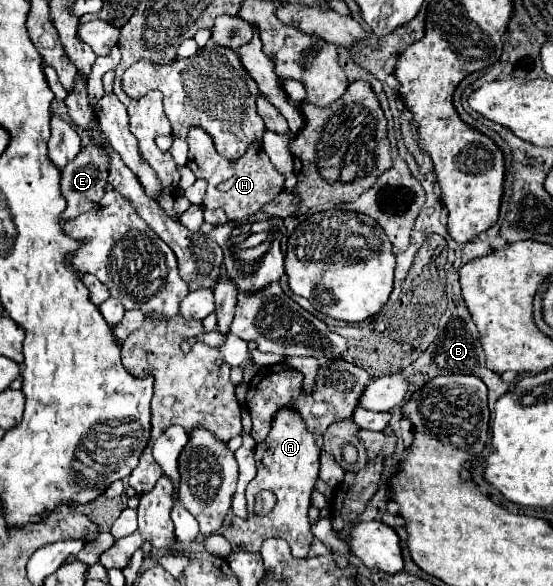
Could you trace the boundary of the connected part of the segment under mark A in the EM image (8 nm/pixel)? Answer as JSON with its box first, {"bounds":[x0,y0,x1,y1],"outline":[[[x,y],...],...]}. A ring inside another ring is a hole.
{"bounds":[223,409,319,557],"outline":[[[281,409],[273,423],[271,431],[265,441],[257,443],[255,447],[255,463],[257,463],[257,475],[247,485],[247,519],[233,519],[229,529],[223,529],[223,537],[231,543],[233,551],[251,551],[257,553],[261,549],[261,543],[267,537],[281,537],[291,545],[291,553],[295,557],[307,557],[309,545],[313,541],[313,535],[309,531],[309,519],[307,511],[311,505],[311,493],[313,485],[317,481],[319,473],[319,447],[313,439],[313,433],[305,429],[305,423],[301,415],[293,409]],[[269,489],[275,495],[275,507],[269,515],[257,515],[253,505],[259,491]]]}

